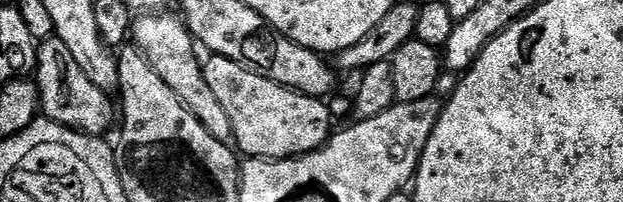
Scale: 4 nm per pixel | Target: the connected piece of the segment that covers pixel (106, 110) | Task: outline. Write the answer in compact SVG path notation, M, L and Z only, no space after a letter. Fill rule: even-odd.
M56 35L38 45L38 68L32 77L38 86L38 104L45 120L87 133L90 137L106 135L114 121L114 113L116 121L116 105L110 102L111 94L96 87L96 83L84 75L72 51L68 51L68 46Z

